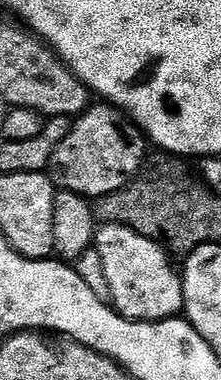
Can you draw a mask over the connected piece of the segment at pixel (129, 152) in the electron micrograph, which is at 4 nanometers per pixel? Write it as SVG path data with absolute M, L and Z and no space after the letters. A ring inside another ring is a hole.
M97 102L72 121L67 138L59 142L49 160L47 172L58 189L86 198L100 198L127 186L144 169L145 144L145 133L124 112L111 104Z

